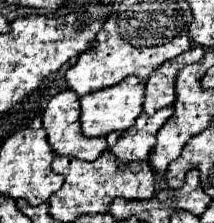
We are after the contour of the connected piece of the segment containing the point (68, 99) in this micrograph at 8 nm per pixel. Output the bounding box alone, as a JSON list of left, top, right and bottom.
[43,90,105,160]

